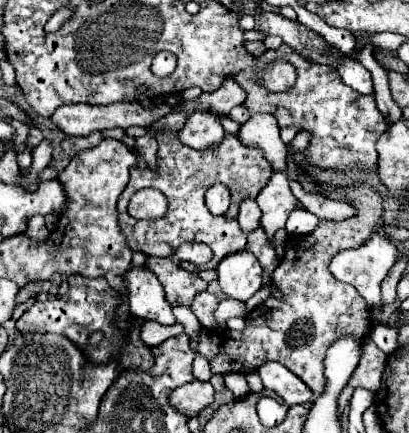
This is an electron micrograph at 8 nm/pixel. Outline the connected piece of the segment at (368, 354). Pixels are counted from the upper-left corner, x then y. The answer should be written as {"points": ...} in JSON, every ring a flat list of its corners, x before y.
{"points":[[371,340,363,344,361,362,359,362,357,370,353,372,353,378,349,380,349,384,345,386,345,390,341,390,339,396,338,409,341,416,349,404,351,396,353,396,353,390,357,386,363,386,363,388,367,388,371,392,379,390,379,380,381,380,381,372,385,368,385,362,387,362,387,356]]}

